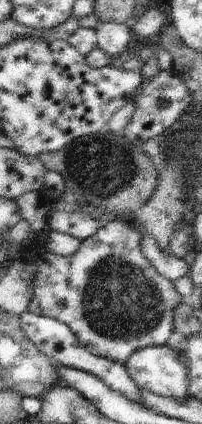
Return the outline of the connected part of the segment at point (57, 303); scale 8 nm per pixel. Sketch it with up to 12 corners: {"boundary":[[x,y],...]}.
{"boundary":[[112,221],[74,255],[44,245],[28,312],[125,365],[166,346],[183,303]]}

